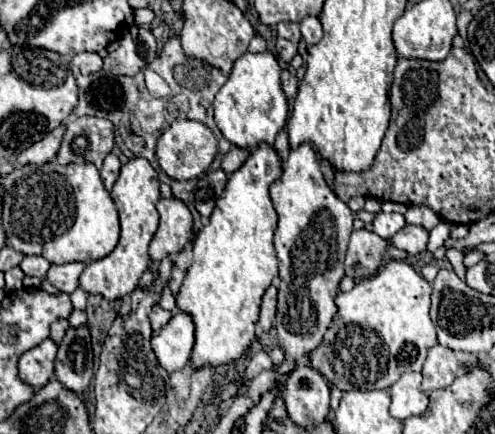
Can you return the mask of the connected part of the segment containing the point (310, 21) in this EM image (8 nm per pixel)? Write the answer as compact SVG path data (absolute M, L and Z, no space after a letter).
M308 16L300 22L300 30L302 30L302 38L306 40L306 44L316 44L322 38L322 24L316 16Z

